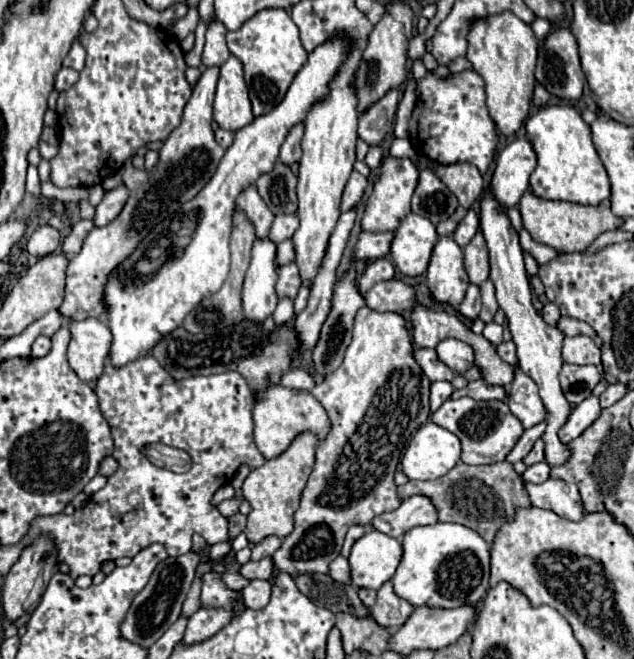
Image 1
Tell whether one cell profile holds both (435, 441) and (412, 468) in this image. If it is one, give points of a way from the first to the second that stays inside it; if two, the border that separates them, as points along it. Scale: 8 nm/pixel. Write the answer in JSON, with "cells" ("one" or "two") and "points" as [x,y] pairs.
{"cells":"one","points":[[423,463]]}

